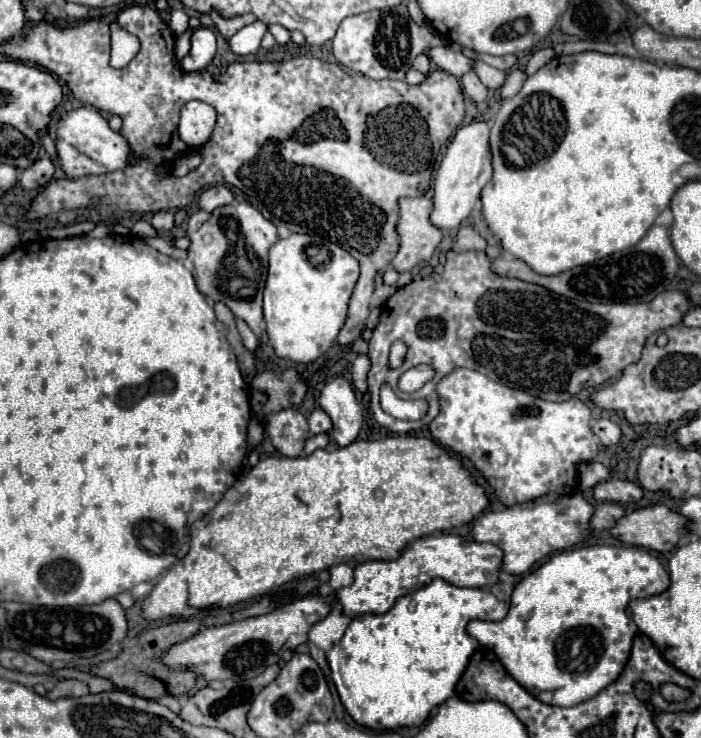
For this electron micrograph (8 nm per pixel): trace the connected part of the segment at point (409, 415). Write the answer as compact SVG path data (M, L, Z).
M383 384L381 386L381 408L393 418L399 420L419 420L427 412L427 402L423 400L401 400L393 396L393 390Z

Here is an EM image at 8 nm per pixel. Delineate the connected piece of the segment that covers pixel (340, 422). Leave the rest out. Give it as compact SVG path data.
M337 376L327 382L321 390L319 406L329 414L333 422L333 438L339 446L347 446L359 436L364 410L349 380Z

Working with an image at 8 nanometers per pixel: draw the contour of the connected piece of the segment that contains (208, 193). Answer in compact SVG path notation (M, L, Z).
M211 186L211 188L201 192L197 204L199 204L201 210L213 212L215 208L231 204L231 202L233 202L233 194L229 192L229 188L225 188L225 186Z

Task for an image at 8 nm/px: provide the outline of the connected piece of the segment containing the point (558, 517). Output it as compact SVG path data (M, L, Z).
M573 492L571 496L547 494L539 500L531 500L525 504L515 504L505 510L485 510L473 520L471 536L475 542L491 542L503 550L503 572L509 574L525 574L539 560L549 556L551 552L569 548L581 538L587 536L589 520L593 516L593 506L581 496L581 492Z

